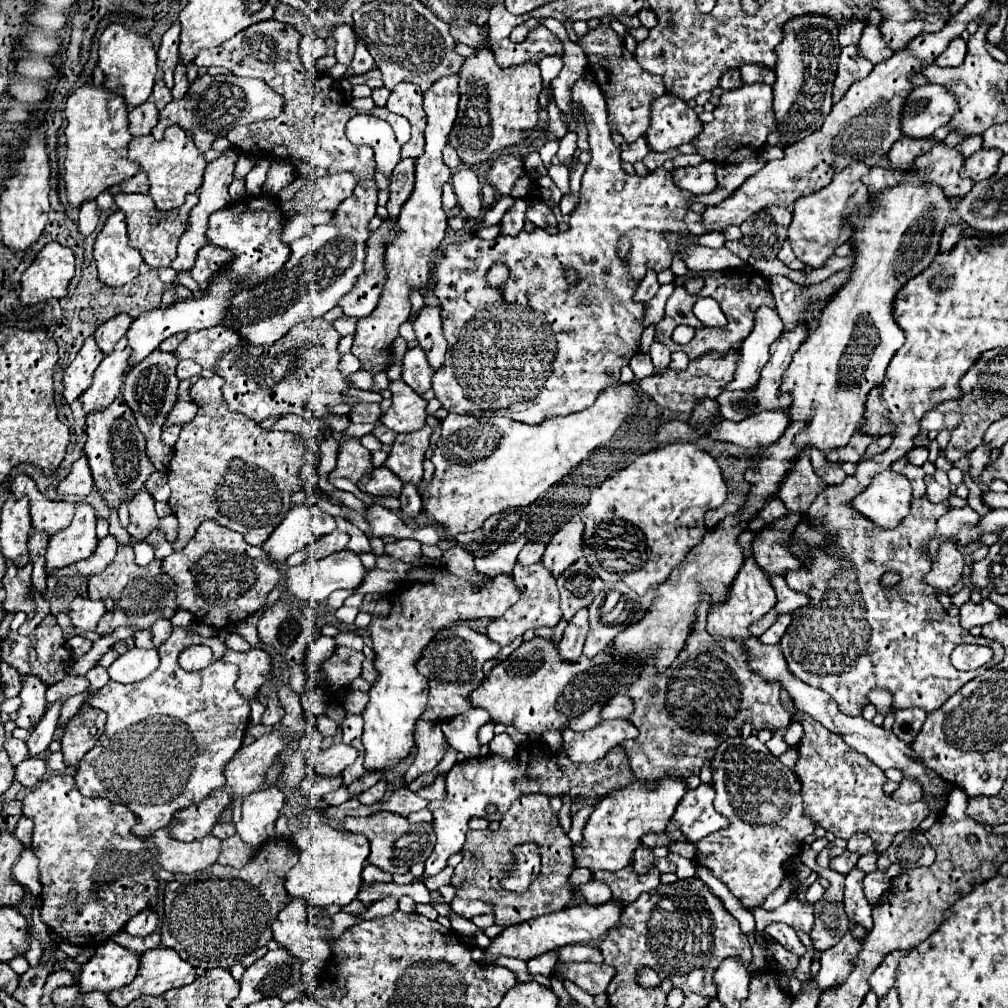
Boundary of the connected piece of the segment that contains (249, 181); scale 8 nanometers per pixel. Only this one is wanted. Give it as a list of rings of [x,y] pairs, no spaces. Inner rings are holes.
[[[258,159],[254,169],[246,175],[246,193],[248,195],[262,195],[262,185],[266,181],[268,167],[270,167],[270,159]]]

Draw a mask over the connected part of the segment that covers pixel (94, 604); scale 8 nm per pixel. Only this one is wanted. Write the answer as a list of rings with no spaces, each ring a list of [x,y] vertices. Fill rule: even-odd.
[[[76,597],[70,605],[70,619],[74,627],[86,629],[86,631],[94,631],[96,623],[100,621],[100,617],[104,615],[104,603],[102,601],[90,601],[84,597]]]

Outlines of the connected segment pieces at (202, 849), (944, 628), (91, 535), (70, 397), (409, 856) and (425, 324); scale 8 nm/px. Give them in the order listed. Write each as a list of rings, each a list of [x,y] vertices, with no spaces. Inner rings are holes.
[[[158,829],[152,833],[152,843],[158,851],[156,863],[170,873],[196,873],[212,863],[216,863],[220,855],[220,839],[214,835],[206,835],[198,841],[184,843],[176,841],[168,835],[168,829]]]
[[[894,439],[884,453],[874,455],[868,461],[862,459],[856,465],[858,467],[856,475],[846,477],[846,481],[840,487],[826,487],[816,497],[816,501],[808,509],[808,523],[800,523],[794,531],[798,539],[804,539],[808,543],[812,551],[812,567],[804,571],[804,565],[802,565],[800,571],[790,571],[786,575],[786,583],[790,589],[806,593],[810,597],[810,603],[792,615],[792,623],[784,639],[780,641],[782,653],[794,677],[804,681],[806,685],[826,691],[838,703],[838,709],[850,717],[860,715],[860,707],[868,699],[868,691],[874,687],[892,691],[894,709],[920,707],[926,713],[936,711],[954,695],[956,689],[960,689],[966,681],[974,677],[974,671],[962,673],[954,669],[954,665],[950,663],[950,653],[954,651],[954,647],[962,643],[990,647],[994,653],[992,655],[994,665],[1004,659],[1004,647],[1000,647],[1000,643],[984,637],[972,637],[968,631],[964,631],[958,623],[958,617],[950,617],[944,611],[944,607],[936,599],[936,591],[924,581],[924,575],[932,567],[928,559],[928,541],[936,531],[936,521],[950,509],[946,501],[930,503],[926,496],[913,499],[910,515],[904,517],[904,521],[892,531],[880,531],[880,527],[860,517],[860,513],[852,511],[848,505],[850,499],[860,495],[870,485],[870,479],[876,473],[890,469],[890,465],[902,455],[906,455],[912,447],[914,447],[912,439]],[[886,571],[900,573],[902,583],[898,587],[884,589],[878,579]]]
[[[78,503],[72,523],[52,537],[46,549],[46,575],[54,575],[56,569],[72,565],[96,549],[96,517],[90,505]]]
[[[88,337],[82,345],[80,353],[72,361],[72,365],[64,371],[64,401],[70,405],[74,399],[78,399],[92,383],[92,373],[100,365],[100,359],[104,353],[98,349],[94,337]]]
[[[378,811],[368,817],[348,817],[344,819],[344,829],[350,833],[362,833],[370,841],[370,857],[368,863],[382,871],[390,873],[406,873],[410,871],[410,865],[414,863],[424,863],[432,849],[434,849],[434,829],[430,823],[420,823],[420,825],[410,825],[408,819],[400,815],[392,815],[388,811]]]
[[[424,307],[420,311],[420,317],[414,321],[416,341],[424,349],[428,363],[434,371],[438,371],[444,365],[444,353],[446,353],[446,337],[442,333],[442,319],[440,309],[436,307]]]

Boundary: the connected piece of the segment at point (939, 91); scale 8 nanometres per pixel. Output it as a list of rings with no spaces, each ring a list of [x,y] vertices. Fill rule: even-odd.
[[[940,85],[914,87],[910,91],[910,95],[906,97],[906,101],[904,101],[902,119],[900,119],[900,131],[902,131],[904,137],[910,137],[910,139],[926,139],[938,127],[942,127],[942,125],[946,125],[950,121],[956,107],[958,107],[956,99],[952,95],[948,95],[948,91],[944,91],[944,87],[940,87]]]

